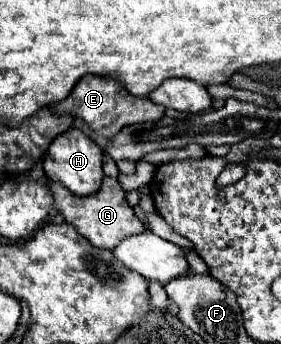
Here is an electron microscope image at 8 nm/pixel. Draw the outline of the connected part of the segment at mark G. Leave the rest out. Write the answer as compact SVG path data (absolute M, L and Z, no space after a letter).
M105 177L101 189L95 195L87 195L87 197L73 195L61 183L51 183L51 189L53 189L53 197L55 197L55 209L61 211L63 217L65 217L65 221L71 223L73 227L77 227L77 231L85 239L89 239L89 243L93 243L95 247L115 249L121 239L145 231L145 225L135 215L133 207L127 203L123 187L113 177Z

